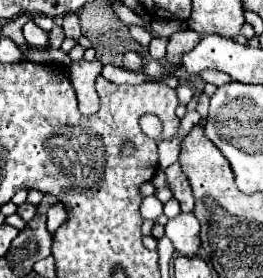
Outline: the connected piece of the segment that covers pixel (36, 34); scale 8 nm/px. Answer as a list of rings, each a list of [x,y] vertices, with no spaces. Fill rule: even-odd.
[[[33,21],[25,23],[25,27],[23,27],[23,35],[25,35],[27,43],[33,45],[33,47],[47,47],[47,45],[49,45],[49,37],[47,37],[47,33],[45,33],[43,29],[39,29]]]

